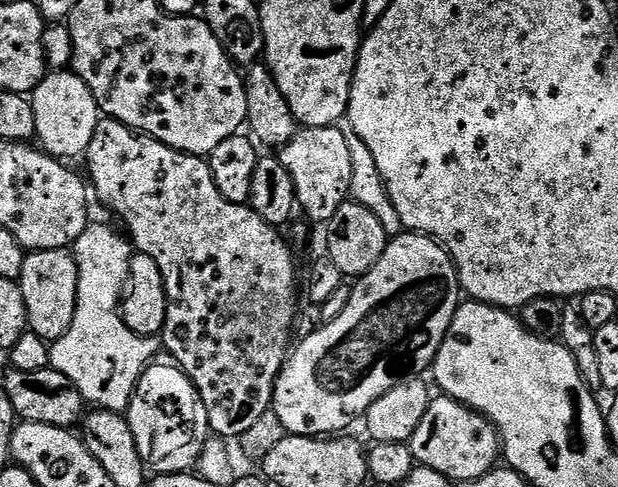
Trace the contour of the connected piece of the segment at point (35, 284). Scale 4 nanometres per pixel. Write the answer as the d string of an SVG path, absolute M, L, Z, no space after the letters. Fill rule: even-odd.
M36 249L27 252L24 271L17 279L24 295L29 332L47 343L60 340L74 318L78 302L78 264L70 249Z

